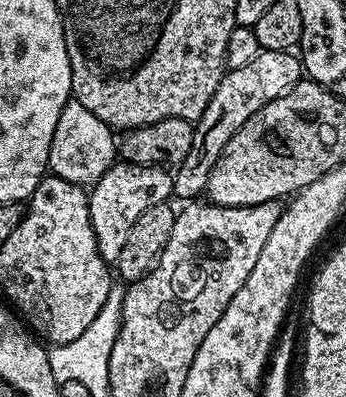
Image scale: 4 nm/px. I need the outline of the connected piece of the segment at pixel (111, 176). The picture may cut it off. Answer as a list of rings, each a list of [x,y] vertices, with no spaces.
[[[115,161],[114,165],[108,168],[108,172],[104,172],[104,176],[100,176],[100,180],[93,183],[88,190],[92,232],[95,233],[102,259],[108,264],[117,263],[132,224],[136,224],[136,220],[140,220],[140,215],[152,208],[152,204],[167,201],[173,192],[174,180],[167,167]]]

